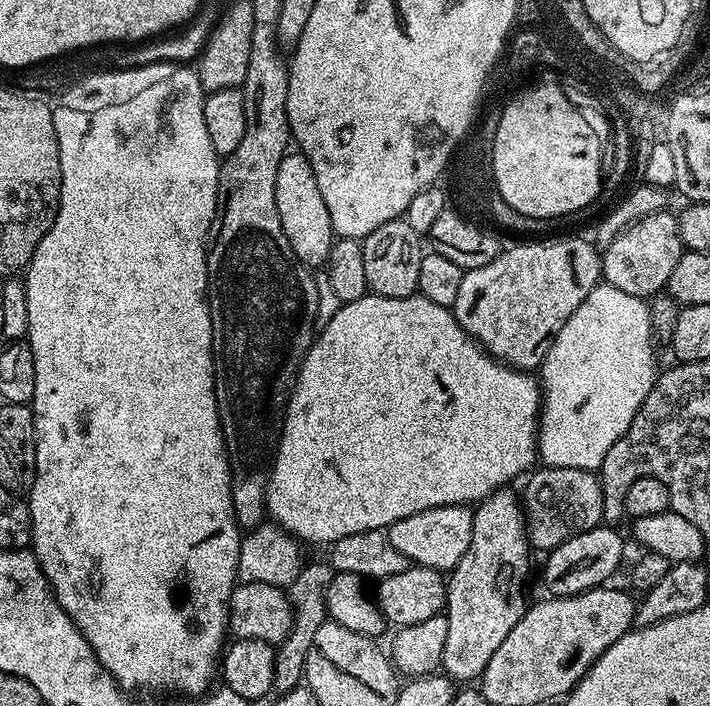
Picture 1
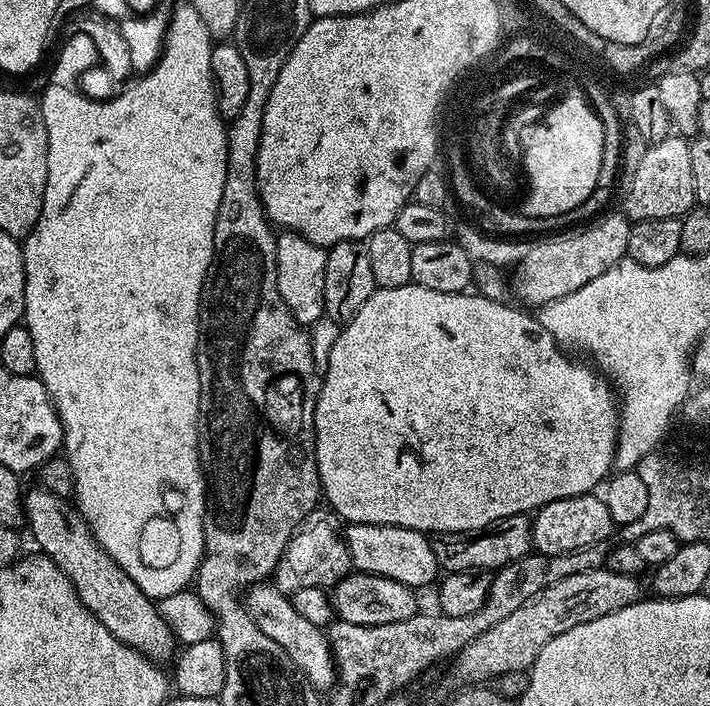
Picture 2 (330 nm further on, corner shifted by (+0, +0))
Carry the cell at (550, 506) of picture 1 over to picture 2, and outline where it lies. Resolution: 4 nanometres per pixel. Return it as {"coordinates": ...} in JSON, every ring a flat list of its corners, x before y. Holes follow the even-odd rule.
{"coordinates":[[524,514,507,516,473,532,437,532,431,542,436,561,445,573,499,570,533,551,532,521]]}

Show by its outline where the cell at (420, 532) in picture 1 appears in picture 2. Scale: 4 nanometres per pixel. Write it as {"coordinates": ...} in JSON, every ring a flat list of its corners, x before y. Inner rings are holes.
{"coordinates":[[348,524,343,529,343,534,352,567,357,572,394,578,394,582,423,590,432,579,437,579,436,572,441,571,440,563,434,556,431,539,423,532,393,524]]}

